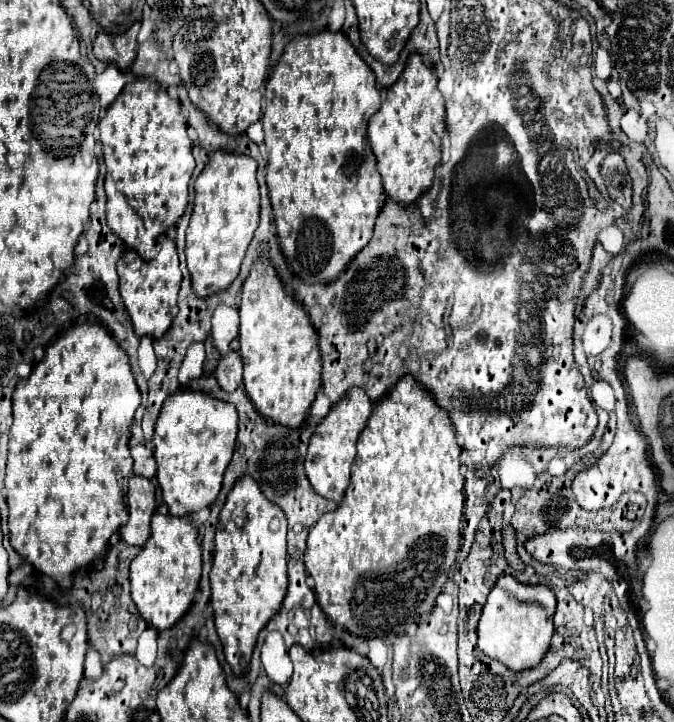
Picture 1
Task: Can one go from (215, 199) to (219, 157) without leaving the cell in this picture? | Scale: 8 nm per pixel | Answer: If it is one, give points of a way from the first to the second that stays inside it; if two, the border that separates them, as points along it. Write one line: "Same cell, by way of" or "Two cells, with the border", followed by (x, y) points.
Same cell, by way of (220, 198)

